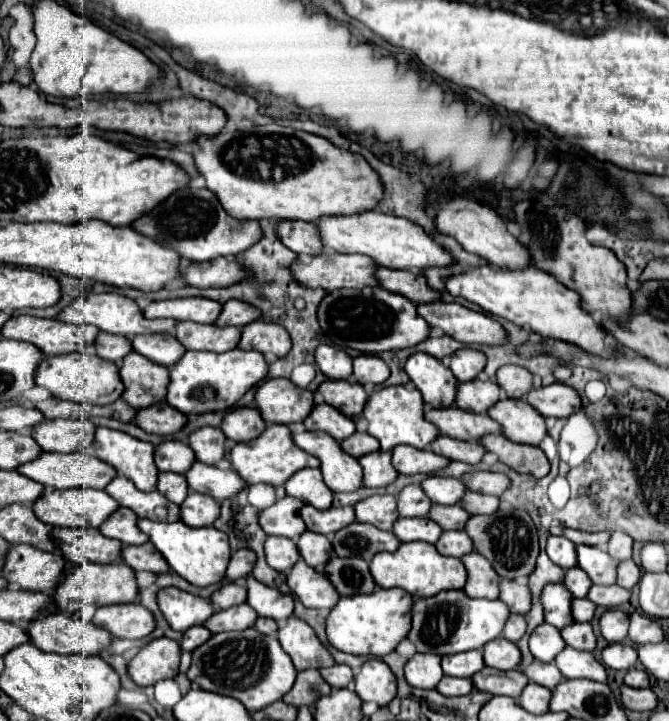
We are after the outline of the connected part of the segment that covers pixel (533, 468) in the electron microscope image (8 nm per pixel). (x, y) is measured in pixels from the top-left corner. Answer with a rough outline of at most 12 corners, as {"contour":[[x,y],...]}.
{"contour":[[502,433],[478,443],[516,473],[544,477],[550,463],[540,447]]}

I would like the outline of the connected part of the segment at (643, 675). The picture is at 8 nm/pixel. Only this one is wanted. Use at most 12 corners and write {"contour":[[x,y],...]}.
{"contour":[[630,669],[624,683],[630,687],[648,687],[644,669]]}

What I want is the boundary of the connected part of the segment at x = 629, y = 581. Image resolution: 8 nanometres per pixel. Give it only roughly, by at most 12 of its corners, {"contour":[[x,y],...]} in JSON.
{"contour":[[628,559],[618,563],[616,583],[632,589],[640,581],[640,567]]}

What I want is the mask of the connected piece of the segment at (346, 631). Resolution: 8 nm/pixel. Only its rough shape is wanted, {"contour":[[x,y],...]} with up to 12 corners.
{"contour":[[376,587],[340,597],[332,647],[382,657],[410,629],[412,595]]}

